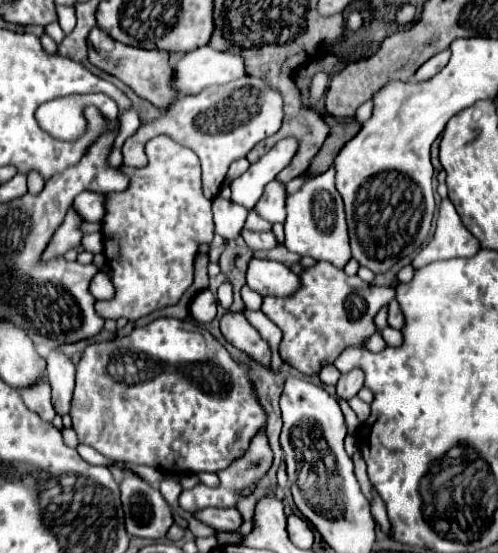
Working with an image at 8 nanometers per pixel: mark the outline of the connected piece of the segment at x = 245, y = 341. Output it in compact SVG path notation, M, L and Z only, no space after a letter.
M227 311L221 317L221 333L233 347L247 353L251 361L255 361L259 365L267 365L267 367L271 365L271 347L269 347L269 343L245 319L243 313Z

